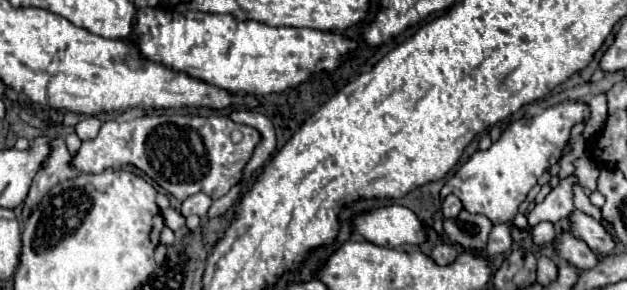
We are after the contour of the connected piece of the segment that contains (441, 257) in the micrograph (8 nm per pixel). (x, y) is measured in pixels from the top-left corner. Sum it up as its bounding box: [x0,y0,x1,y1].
[431,242,457,264]

